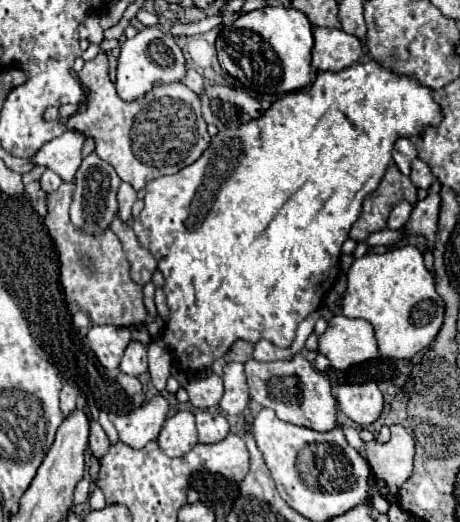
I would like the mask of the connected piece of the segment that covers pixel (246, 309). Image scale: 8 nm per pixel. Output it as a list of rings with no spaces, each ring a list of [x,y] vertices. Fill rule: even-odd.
[[[369,60],[367,64],[355,64],[351,68],[345,68],[341,72],[321,72],[313,86],[307,86],[297,92],[285,94],[281,100],[277,100],[261,118],[247,122],[243,126],[237,126],[233,130],[219,132],[213,140],[211,146],[201,154],[197,162],[191,166],[185,166],[177,174],[171,176],[161,176],[145,188],[145,206],[141,210],[141,216],[137,222],[133,222],[133,232],[143,248],[147,248],[159,262],[159,270],[165,276],[165,290],[169,290],[169,310],[171,318],[161,334],[165,344],[173,350],[177,366],[187,372],[187,370],[203,370],[211,366],[213,360],[221,358],[227,354],[227,350],[233,346],[235,340],[243,338],[249,342],[259,342],[261,338],[269,338],[275,346],[279,348],[289,348],[295,338],[297,324],[303,322],[317,306],[321,306],[325,294],[333,288],[337,276],[339,276],[339,258],[341,258],[341,244],[349,238],[349,230],[353,222],[361,214],[361,204],[367,194],[371,194],[389,162],[391,162],[391,152],[393,144],[397,138],[411,138],[421,134],[425,126],[437,126],[441,122],[441,108],[437,102],[433,102],[431,90],[417,84],[415,78],[409,76],[397,76],[391,70],[381,68],[375,60]]]

